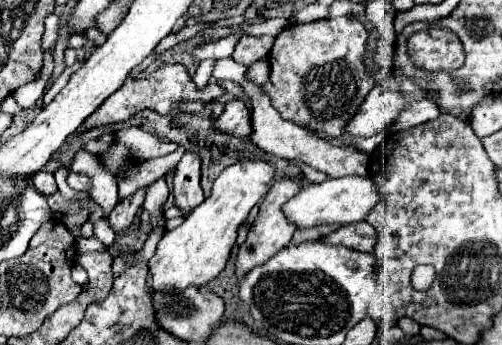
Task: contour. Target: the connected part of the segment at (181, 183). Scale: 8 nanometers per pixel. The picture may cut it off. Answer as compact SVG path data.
M188 150L178 162L172 180L172 190L174 190L174 204L182 208L186 214L192 212L192 208L196 208L204 200L200 188L200 158L196 152Z

